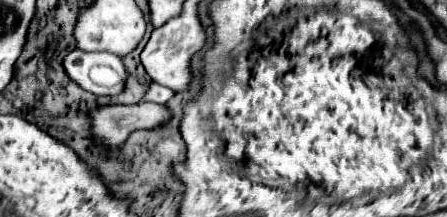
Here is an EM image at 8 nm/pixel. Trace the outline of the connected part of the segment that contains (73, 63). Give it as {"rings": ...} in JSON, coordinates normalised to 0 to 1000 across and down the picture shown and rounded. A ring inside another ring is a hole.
{"rings":[[[166,226],[157,235],[148,263],[143,263],[143,318],[152,327],[152,355],[174,382],[188,419],[201,419],[210,438],[264,438],[273,410],[277,410],[277,373],[282,373],[282,318],[268,281],[264,253],[251,253],[251,244],[237,244],[237,235],[215,235],[215,244],[192,244],[192,235],[179,235],[179,226]],[[210,300],[237,300],[246,318],[255,318],[264,346],[268,346],[268,382],[260,401],[224,401],[215,382],[201,373],[197,355],[197,327],[210,309]]]}

